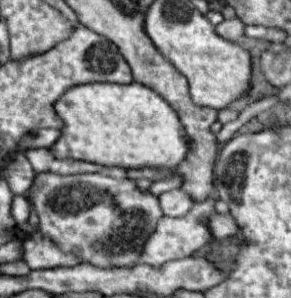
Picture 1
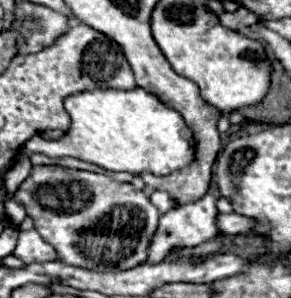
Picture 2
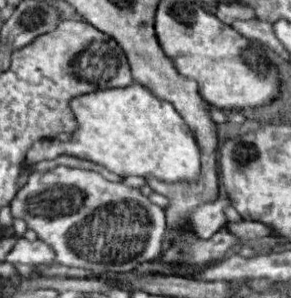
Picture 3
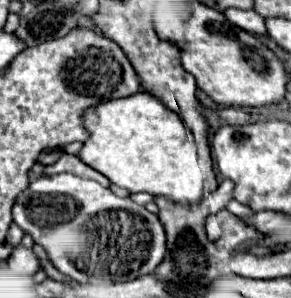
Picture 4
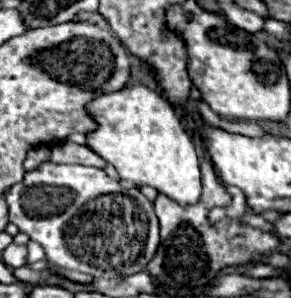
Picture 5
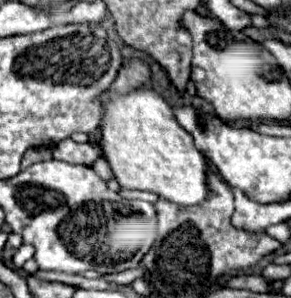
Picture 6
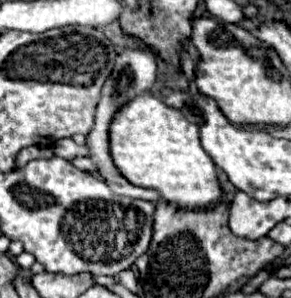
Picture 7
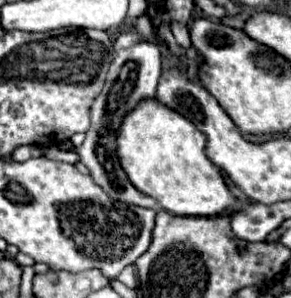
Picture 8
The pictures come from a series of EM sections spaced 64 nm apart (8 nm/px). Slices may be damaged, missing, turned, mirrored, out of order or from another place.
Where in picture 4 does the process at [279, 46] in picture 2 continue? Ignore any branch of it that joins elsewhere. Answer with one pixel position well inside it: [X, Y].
[252, 21]

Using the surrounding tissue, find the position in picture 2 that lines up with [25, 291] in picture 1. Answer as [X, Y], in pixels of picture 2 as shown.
[20, 285]

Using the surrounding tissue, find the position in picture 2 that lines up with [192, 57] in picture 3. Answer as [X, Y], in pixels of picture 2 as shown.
[197, 62]

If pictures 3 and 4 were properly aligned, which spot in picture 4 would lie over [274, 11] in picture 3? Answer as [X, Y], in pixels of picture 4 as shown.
[267, 5]

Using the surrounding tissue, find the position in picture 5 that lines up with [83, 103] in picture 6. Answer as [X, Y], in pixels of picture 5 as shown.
[85, 108]

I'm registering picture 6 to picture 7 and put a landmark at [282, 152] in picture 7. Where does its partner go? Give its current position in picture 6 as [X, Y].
[283, 150]

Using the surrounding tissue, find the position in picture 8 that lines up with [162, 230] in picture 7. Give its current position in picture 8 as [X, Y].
[162, 232]

